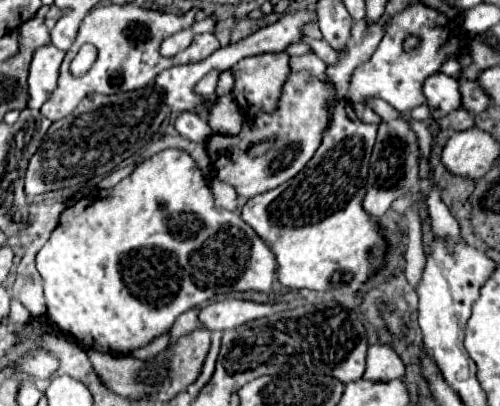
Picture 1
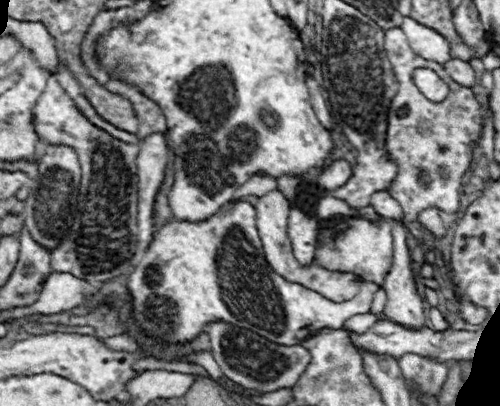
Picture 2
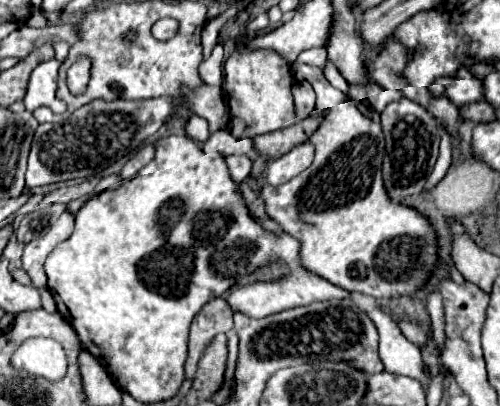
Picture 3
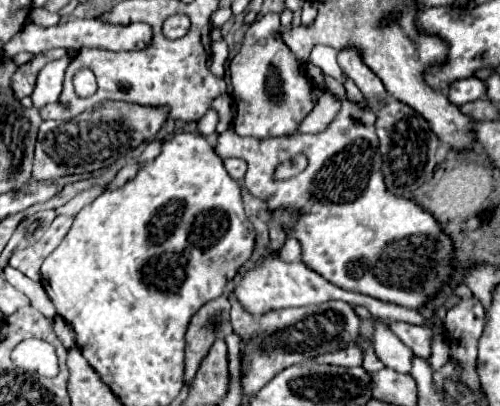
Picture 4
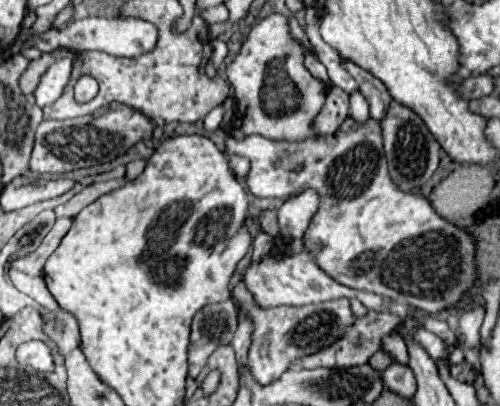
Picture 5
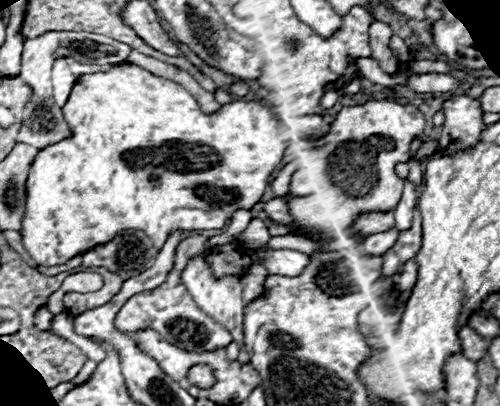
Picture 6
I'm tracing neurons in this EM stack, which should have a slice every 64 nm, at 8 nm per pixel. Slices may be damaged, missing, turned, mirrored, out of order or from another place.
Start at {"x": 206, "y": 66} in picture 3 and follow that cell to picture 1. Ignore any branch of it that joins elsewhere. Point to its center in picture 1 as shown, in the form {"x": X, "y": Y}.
{"x": 209, "y": 83}

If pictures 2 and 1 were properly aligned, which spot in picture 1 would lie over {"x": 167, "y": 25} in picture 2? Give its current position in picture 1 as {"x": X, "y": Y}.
{"x": 103, "y": 333}

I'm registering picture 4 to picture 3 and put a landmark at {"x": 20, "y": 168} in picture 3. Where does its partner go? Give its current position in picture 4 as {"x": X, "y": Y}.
{"x": 26, "y": 166}

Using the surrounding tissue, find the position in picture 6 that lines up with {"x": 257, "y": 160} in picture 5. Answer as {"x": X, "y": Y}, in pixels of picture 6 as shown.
{"x": 292, "y": 188}

